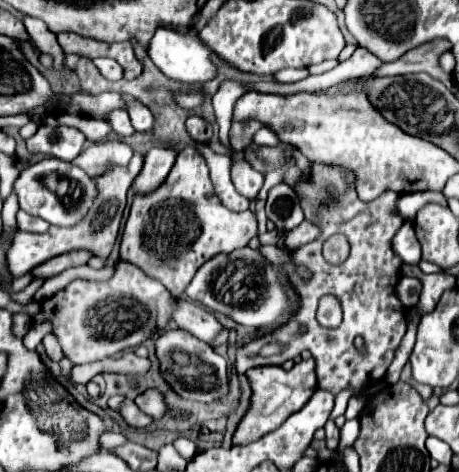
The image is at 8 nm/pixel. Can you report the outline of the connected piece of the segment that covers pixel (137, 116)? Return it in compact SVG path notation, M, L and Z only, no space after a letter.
M123 94L121 98L123 98L123 102L125 102L127 108L129 108L131 124L133 124L137 130L153 130L155 118L153 118L153 114L149 112L149 108L143 106L137 98L133 98L133 96L129 96L129 94Z

